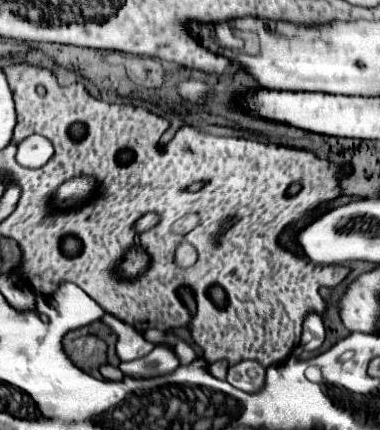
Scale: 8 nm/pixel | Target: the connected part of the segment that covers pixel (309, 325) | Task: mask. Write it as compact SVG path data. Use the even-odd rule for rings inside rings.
M310 312L304 320L304 332L302 332L302 342L300 346L304 350L316 350L320 348L324 342L324 324L322 324L322 318L320 314L316 312Z

